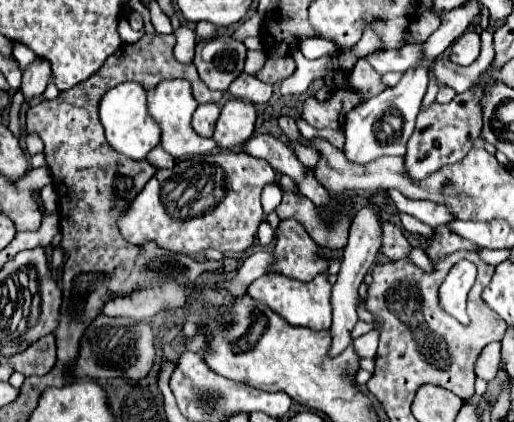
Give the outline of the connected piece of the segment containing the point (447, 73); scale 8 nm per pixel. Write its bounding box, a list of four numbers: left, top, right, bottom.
[428,30,494,92]

